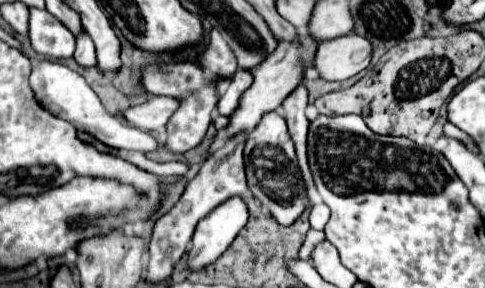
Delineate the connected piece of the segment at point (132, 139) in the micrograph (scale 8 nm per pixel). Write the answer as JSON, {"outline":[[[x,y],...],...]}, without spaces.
{"outline":[[[39,61],[33,65],[31,77],[29,77],[29,85],[39,101],[39,105],[43,105],[43,109],[47,109],[51,115],[69,121],[71,125],[75,125],[77,131],[85,131],[91,137],[95,137],[97,141],[101,141],[107,147],[113,149],[129,149],[129,151],[141,151],[141,153],[153,153],[159,149],[159,141],[145,131],[139,129],[131,129],[131,125],[121,123],[117,117],[109,115],[99,97],[93,93],[93,89],[85,83],[85,79],[77,73],[71,71],[69,67],[57,63],[57,61]]]}

